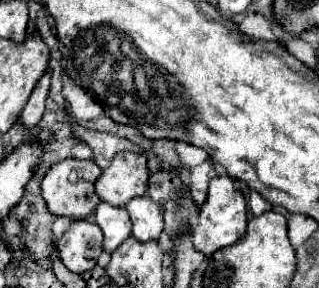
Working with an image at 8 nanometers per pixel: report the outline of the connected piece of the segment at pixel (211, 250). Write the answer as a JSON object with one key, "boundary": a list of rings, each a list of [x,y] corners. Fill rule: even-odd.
{"boundary":[[[216,177],[210,181],[208,197],[200,209],[198,225],[192,229],[196,251],[212,257],[218,249],[236,243],[246,233],[246,199],[234,189],[234,181],[230,177]]]}

